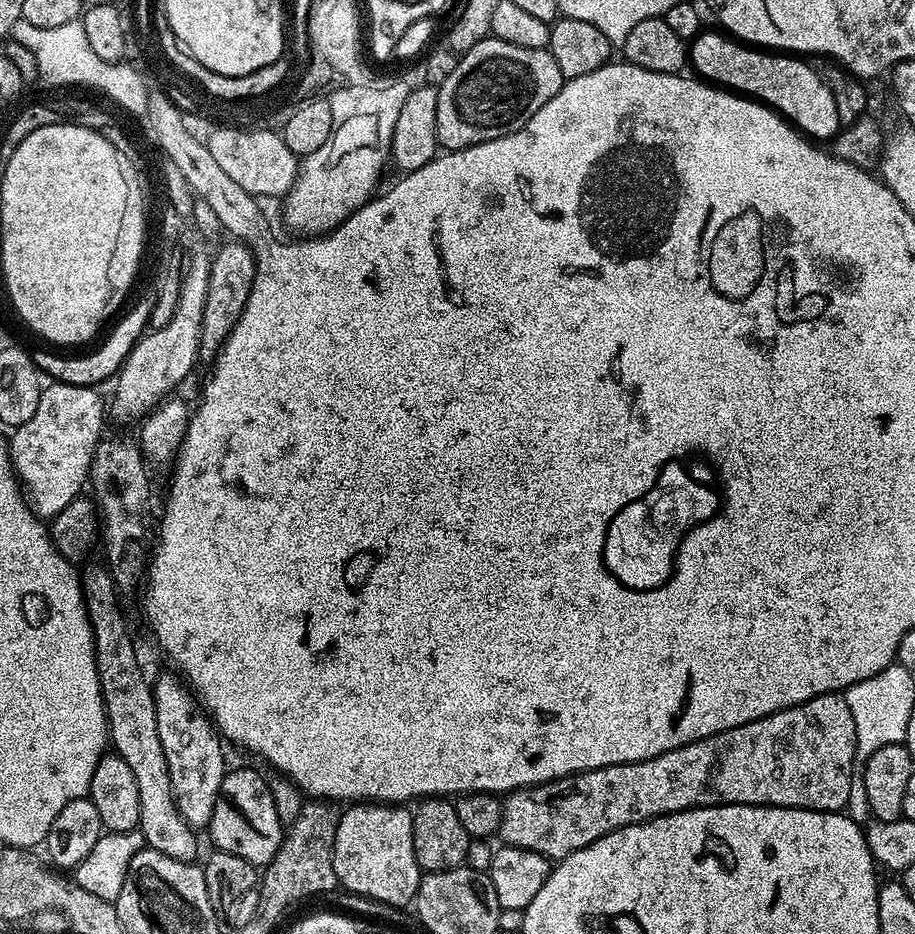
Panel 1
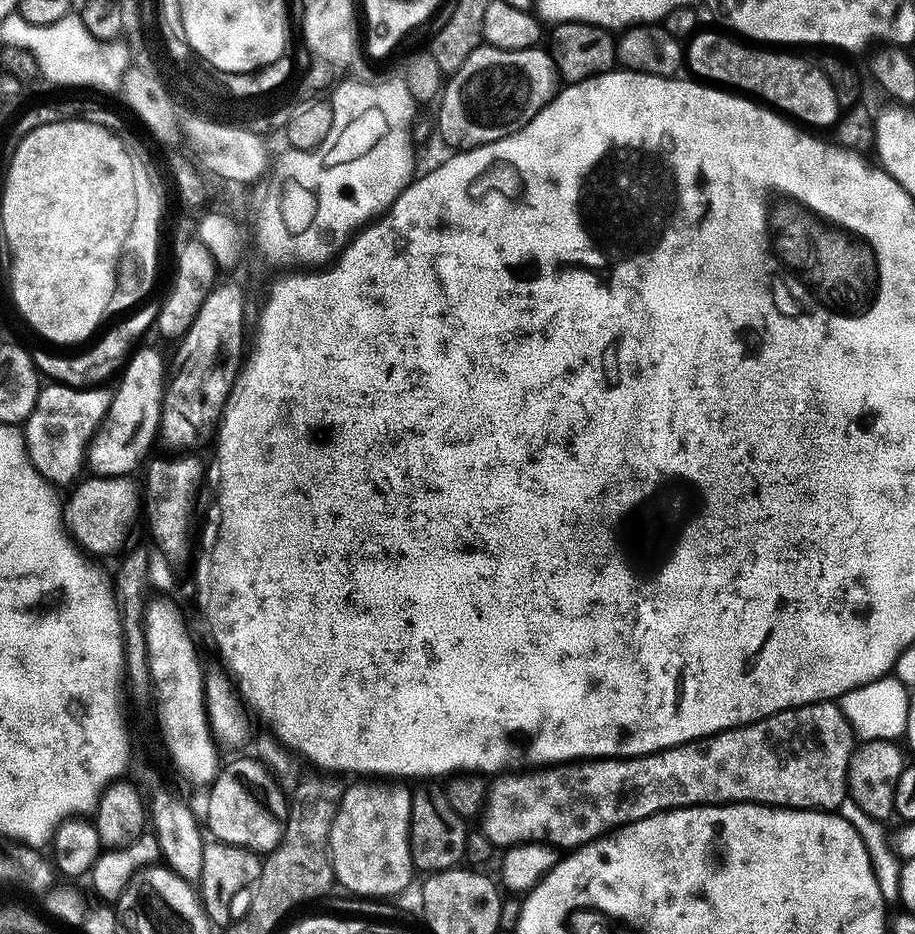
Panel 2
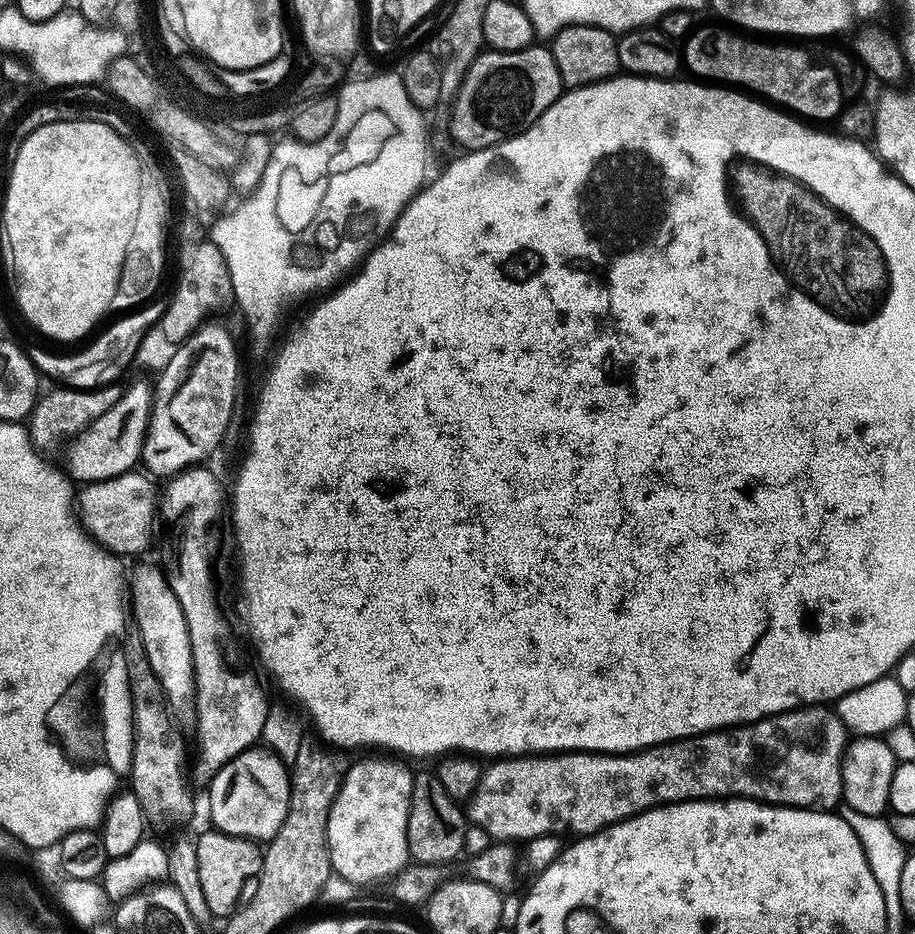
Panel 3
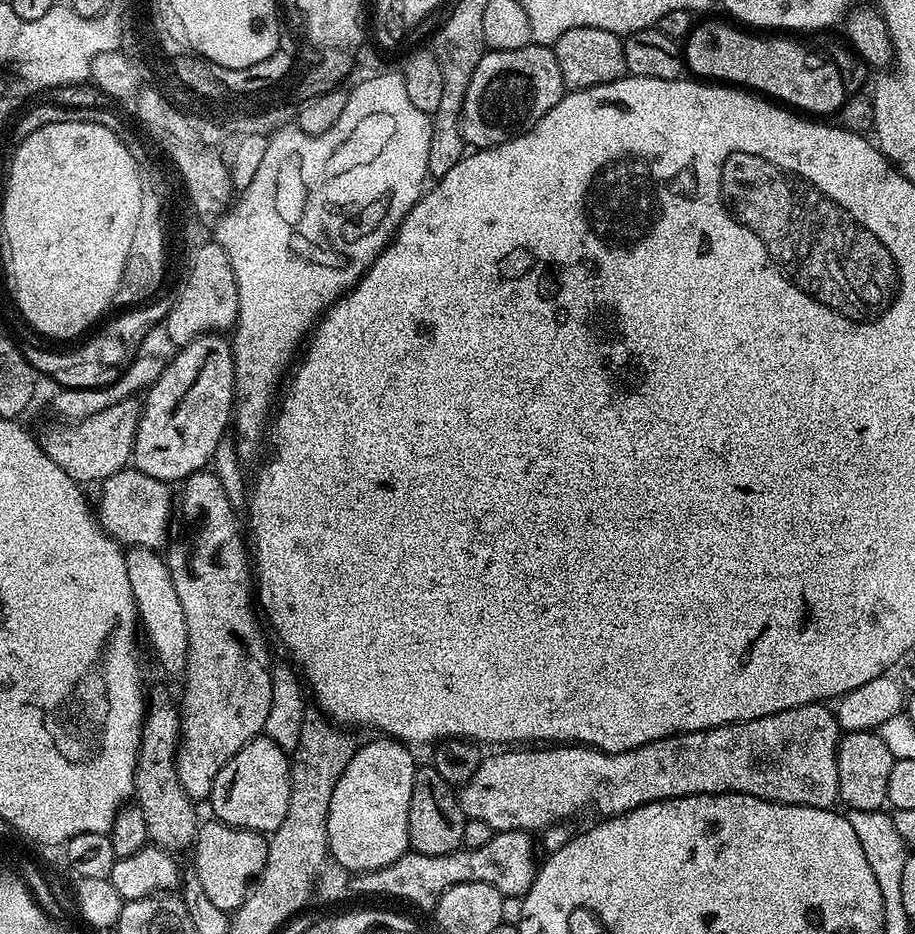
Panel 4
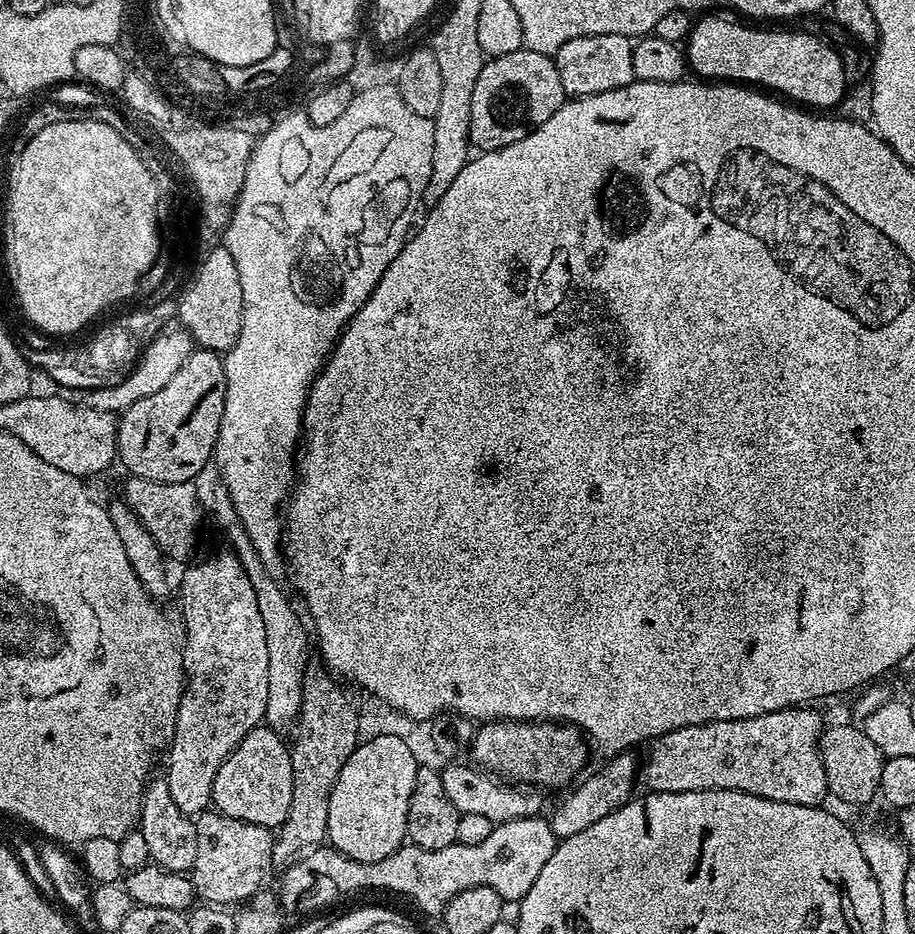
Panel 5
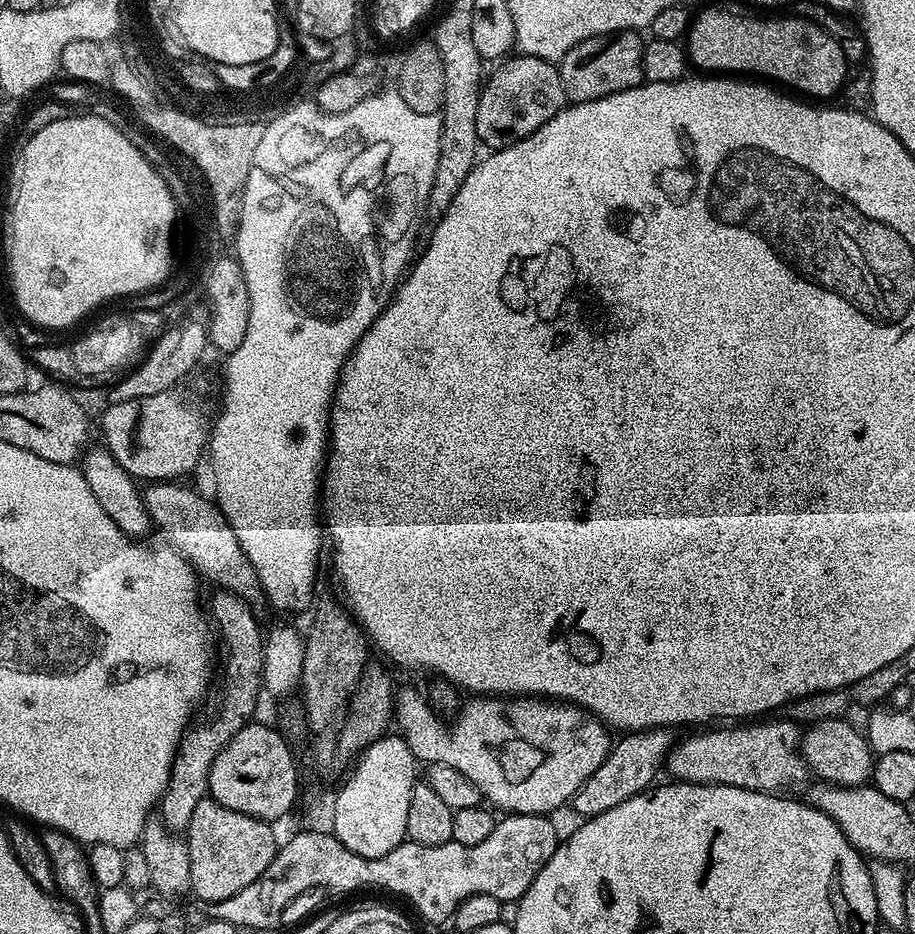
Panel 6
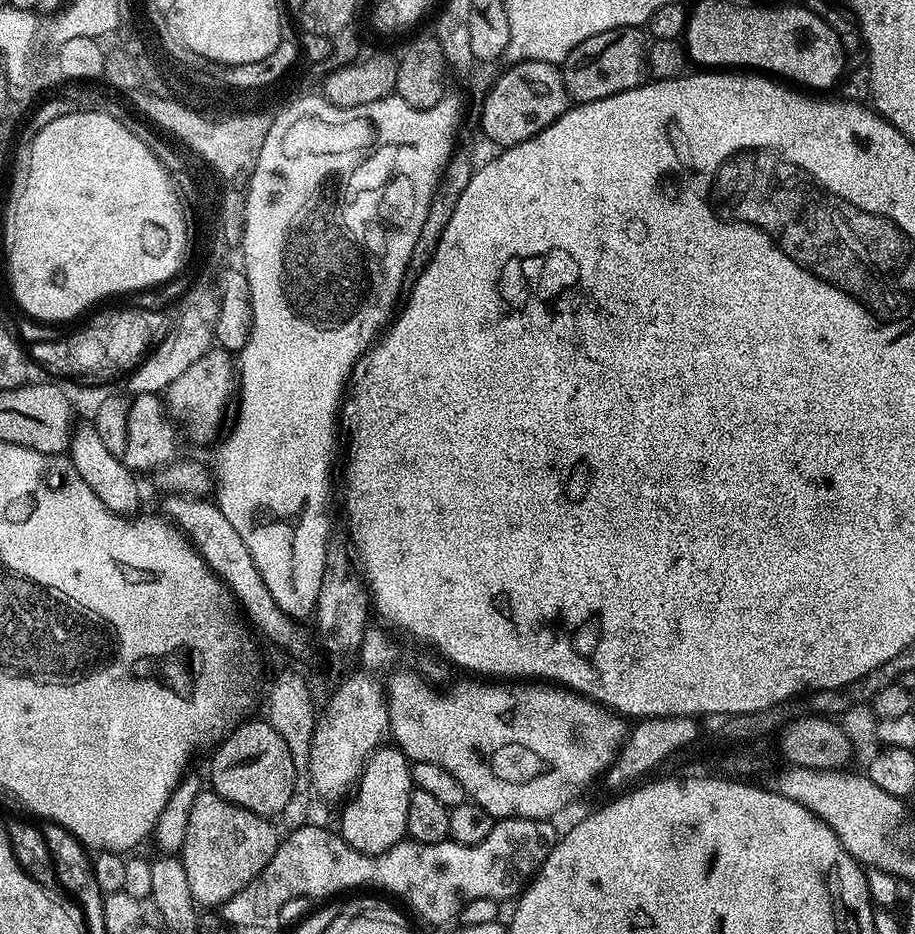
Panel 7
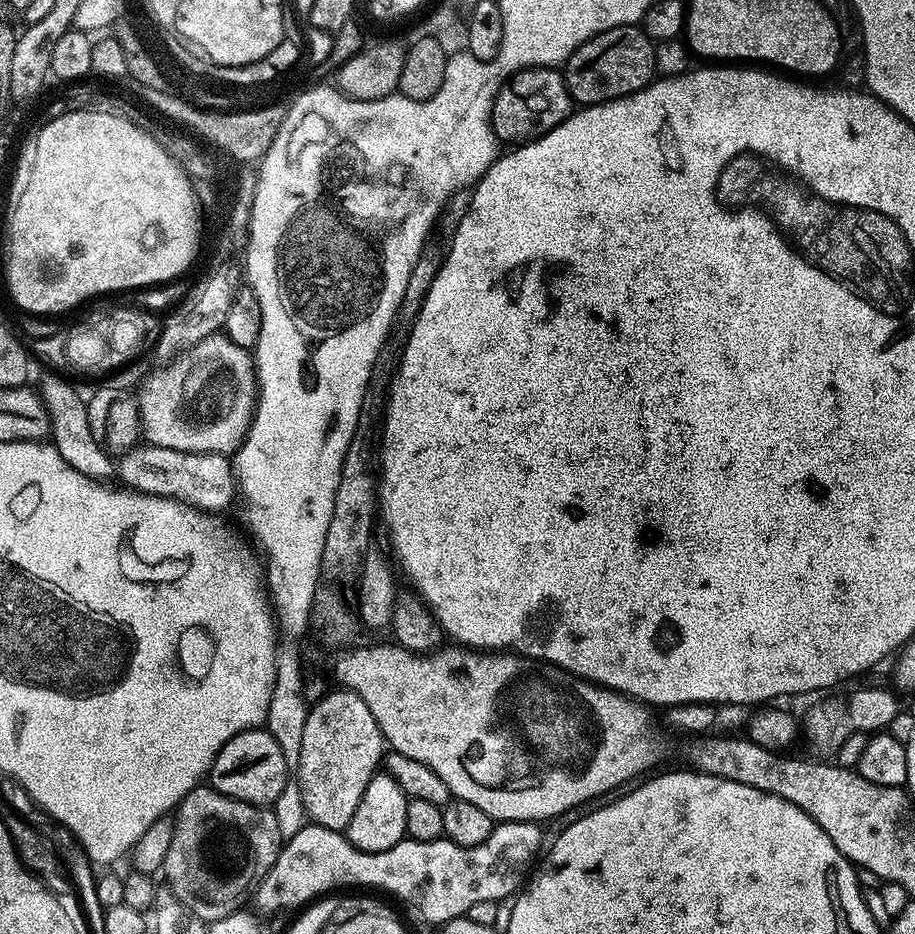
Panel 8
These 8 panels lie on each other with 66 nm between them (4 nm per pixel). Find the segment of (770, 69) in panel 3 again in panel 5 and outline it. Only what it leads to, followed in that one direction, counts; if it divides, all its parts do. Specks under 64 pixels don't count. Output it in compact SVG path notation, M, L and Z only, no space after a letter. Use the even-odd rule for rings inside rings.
M712 14L701 15L693 23L692 35L686 41L686 60L691 71L693 68L700 75L697 77L711 78L716 82L743 82L748 86L759 86L812 110L832 110L839 105L849 79L844 73L842 58L829 41L827 44L826 41L819 40L812 32L791 32L788 28L751 28L728 16L708 15Z

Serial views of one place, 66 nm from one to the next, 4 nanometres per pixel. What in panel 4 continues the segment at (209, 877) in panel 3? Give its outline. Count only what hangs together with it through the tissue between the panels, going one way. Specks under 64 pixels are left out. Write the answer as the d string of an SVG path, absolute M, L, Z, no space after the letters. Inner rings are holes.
M209 819L209 824L201 823L196 833L194 853L196 852L196 865L194 871L198 882L202 882L202 890L206 890L206 898L214 902L218 910L233 913L244 901L260 872L266 866L266 854L268 853L268 840L261 833L251 832L245 828L232 828L228 824L222 824L219 820Z

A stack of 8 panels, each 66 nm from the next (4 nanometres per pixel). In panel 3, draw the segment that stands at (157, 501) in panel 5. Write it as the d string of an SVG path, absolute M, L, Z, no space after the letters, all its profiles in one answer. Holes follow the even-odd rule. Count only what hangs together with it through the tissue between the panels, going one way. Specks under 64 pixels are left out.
M140 470L83 485L76 496L76 514L86 534L116 556L132 556L150 544L156 520L156 488Z

